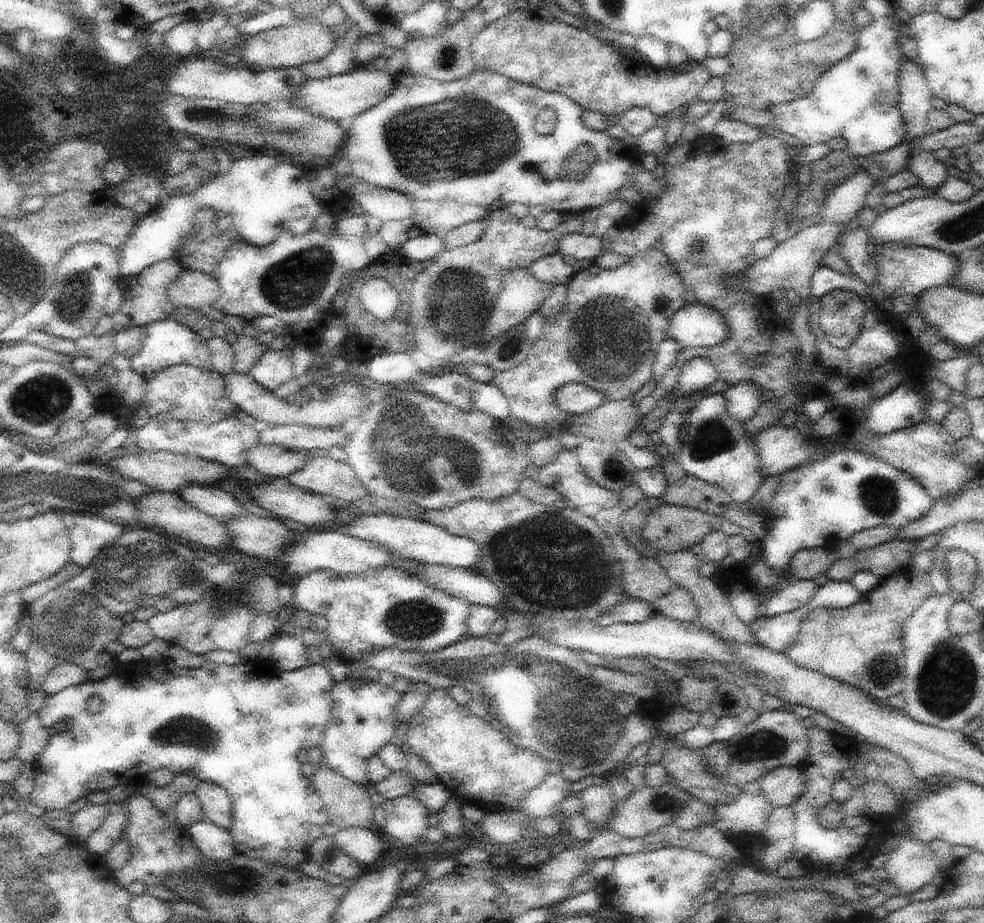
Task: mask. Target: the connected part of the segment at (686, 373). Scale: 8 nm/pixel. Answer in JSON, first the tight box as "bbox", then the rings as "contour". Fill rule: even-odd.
{"bbox":[675,357,719,398],"contour":[[[694,357],[687,360],[681,367],[675,398],[690,398],[696,392],[706,390],[714,384],[719,376],[715,366],[704,357]]]}

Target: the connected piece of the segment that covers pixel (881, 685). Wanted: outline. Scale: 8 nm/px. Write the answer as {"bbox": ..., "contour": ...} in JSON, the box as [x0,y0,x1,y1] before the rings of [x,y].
{"bbox":[787,565,936,703],"contour":[[[914,565],[902,567],[848,608],[817,608],[810,612],[787,655],[799,667],[822,671],[884,703],[902,692],[905,685],[905,622],[922,603],[936,594],[925,570]]]}

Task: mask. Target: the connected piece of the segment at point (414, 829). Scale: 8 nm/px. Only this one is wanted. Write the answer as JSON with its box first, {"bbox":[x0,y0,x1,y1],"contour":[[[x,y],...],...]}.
{"bbox":[382,795,429,846],"contour":[[[414,795],[387,800],[382,807],[386,812],[387,834],[408,846],[425,836],[429,827],[429,808]]]}

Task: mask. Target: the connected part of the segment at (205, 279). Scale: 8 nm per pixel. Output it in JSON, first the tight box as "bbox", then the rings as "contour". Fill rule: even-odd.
{"bbox":[168,269,222,313],"contour":[[[182,269],[168,287],[168,296],[175,308],[190,308],[200,313],[203,306],[214,307],[222,293],[215,277],[190,269]]]}

